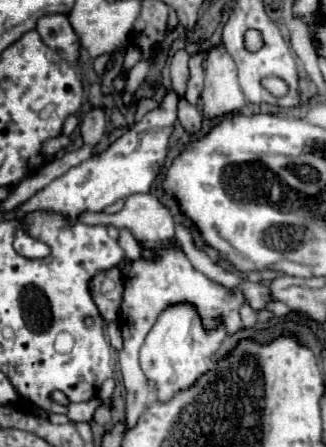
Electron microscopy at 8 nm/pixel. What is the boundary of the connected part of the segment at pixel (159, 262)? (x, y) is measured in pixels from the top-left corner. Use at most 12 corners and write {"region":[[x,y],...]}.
{"region":[[181,248],[123,270],[119,364],[133,428],[149,407],[139,348],[159,314],[193,304],[203,328],[241,330],[239,290],[213,284]]}

